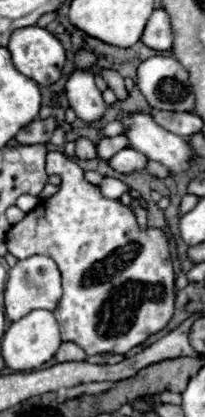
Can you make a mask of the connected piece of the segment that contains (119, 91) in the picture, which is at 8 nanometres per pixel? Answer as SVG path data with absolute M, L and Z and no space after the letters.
M102 71L102 77L106 79L108 87L116 93L118 101L126 101L128 99L128 91L124 87L124 77L120 77L116 71Z

